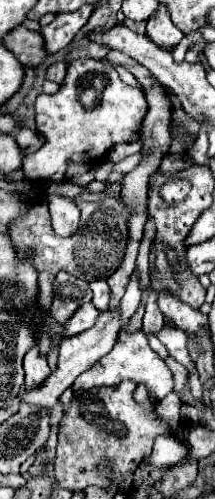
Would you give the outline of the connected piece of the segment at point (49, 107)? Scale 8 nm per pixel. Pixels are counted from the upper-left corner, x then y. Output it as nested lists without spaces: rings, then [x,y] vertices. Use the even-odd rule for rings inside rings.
[[[77,58],[71,60],[67,66],[67,76],[59,88],[57,94],[41,94],[35,102],[35,120],[37,120],[37,130],[43,136],[43,146],[35,152],[23,158],[23,172],[29,180],[63,180],[67,162],[97,162],[101,160],[109,148],[117,142],[133,142],[137,138],[131,138],[137,126],[143,122],[147,112],[147,102],[145,96],[139,88],[127,86],[121,82],[119,74],[115,72],[113,66],[107,62],[103,64],[101,60],[93,58]]]

